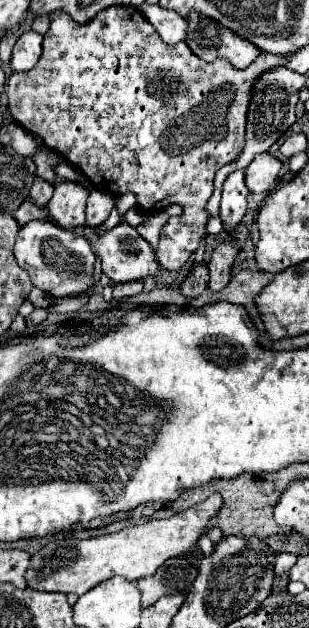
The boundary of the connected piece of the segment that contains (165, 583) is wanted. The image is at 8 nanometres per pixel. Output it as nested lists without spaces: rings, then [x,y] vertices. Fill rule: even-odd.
[[[172,558],[168,564],[162,564],[154,576],[138,580],[142,592],[142,606],[152,606],[160,596],[166,594],[186,596],[196,576],[196,566],[192,566],[186,558]]]

